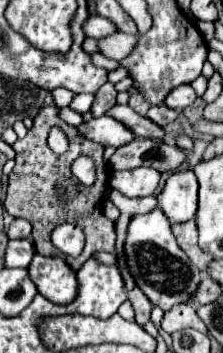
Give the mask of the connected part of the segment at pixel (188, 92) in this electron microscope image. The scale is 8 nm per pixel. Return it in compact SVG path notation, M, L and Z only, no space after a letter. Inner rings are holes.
M181 85L181 87L173 89L171 95L167 95L165 105L175 109L175 111L183 111L183 109L191 107L195 103L195 99L197 99L197 95L195 95L193 87L191 85Z

